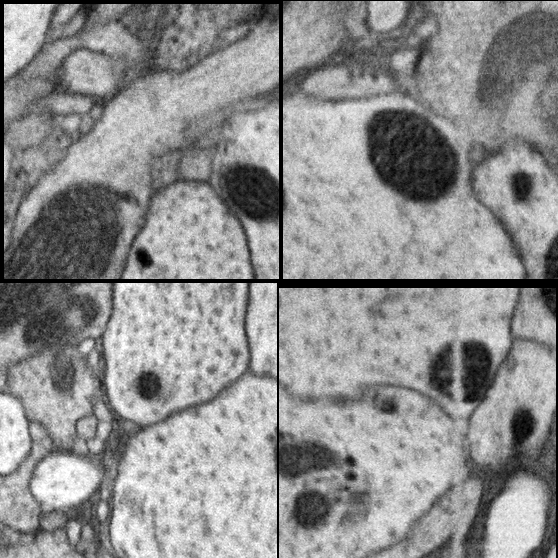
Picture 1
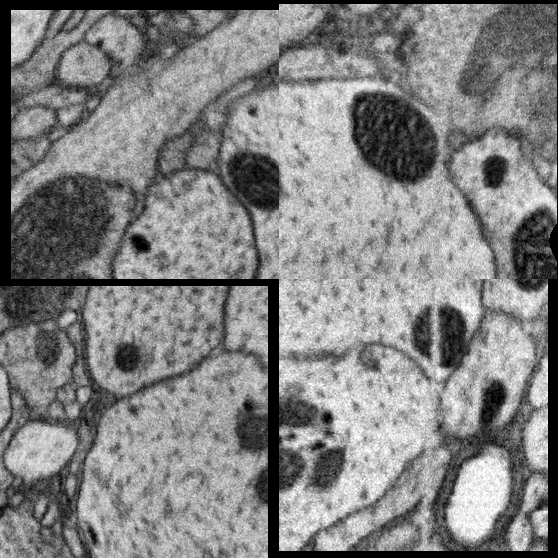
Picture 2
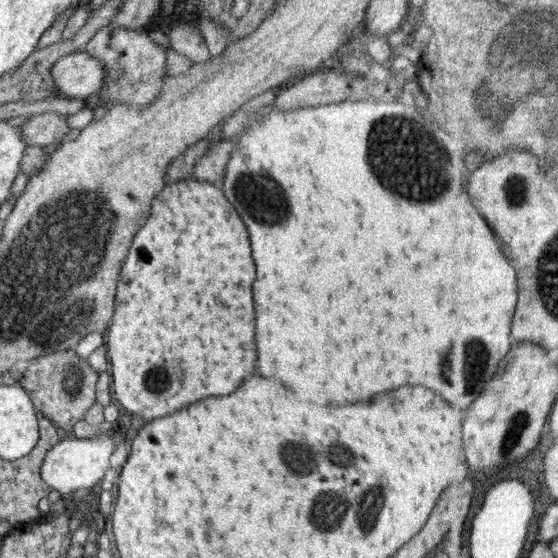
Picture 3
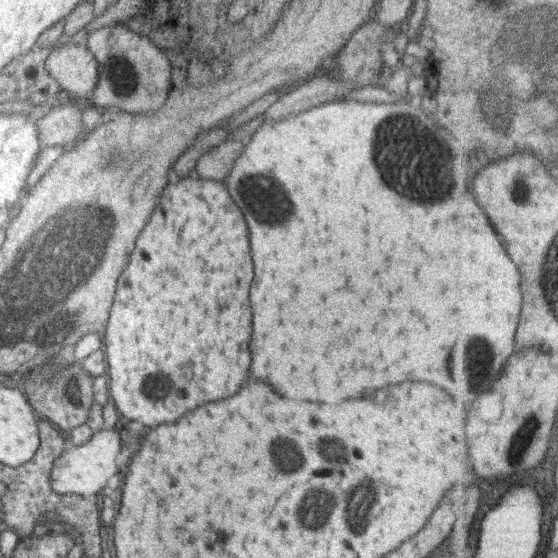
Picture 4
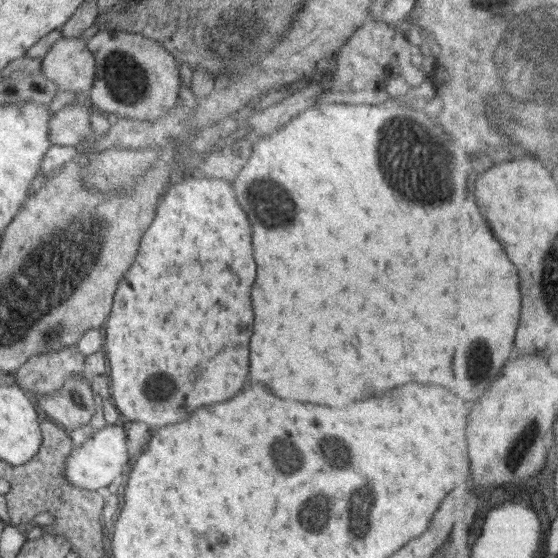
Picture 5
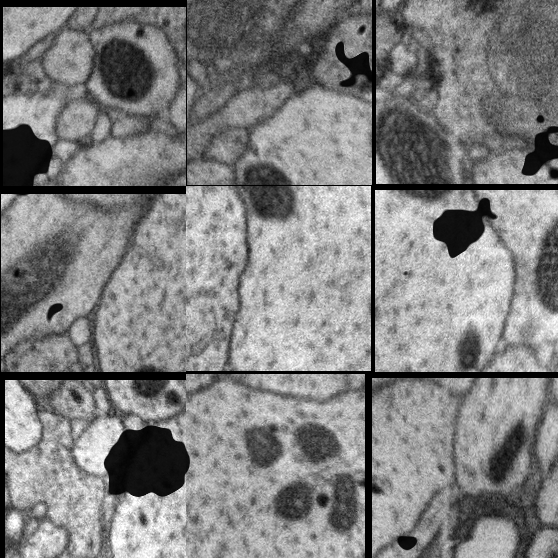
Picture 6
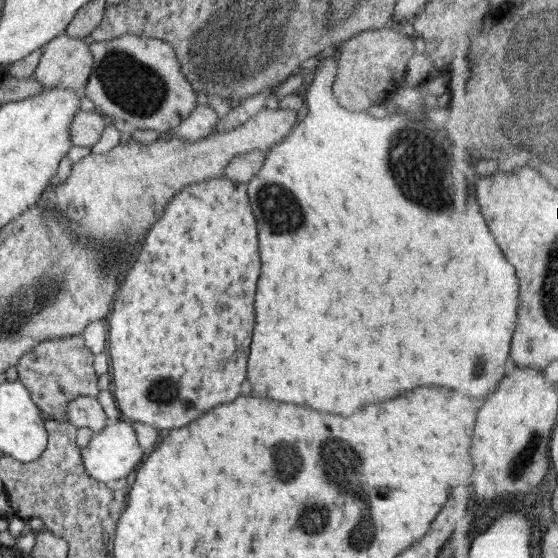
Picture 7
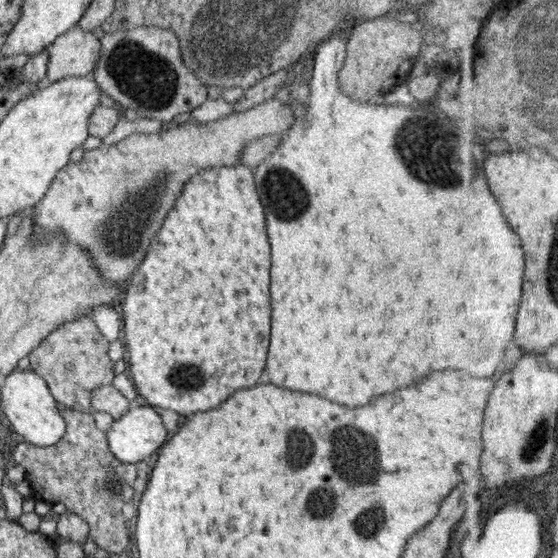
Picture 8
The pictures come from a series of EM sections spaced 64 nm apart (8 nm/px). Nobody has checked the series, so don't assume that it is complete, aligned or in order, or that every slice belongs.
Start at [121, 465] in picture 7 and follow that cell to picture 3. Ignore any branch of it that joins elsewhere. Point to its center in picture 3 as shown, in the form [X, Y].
[76, 463]

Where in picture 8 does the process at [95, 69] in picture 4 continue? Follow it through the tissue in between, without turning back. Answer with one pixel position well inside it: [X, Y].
[76, 53]

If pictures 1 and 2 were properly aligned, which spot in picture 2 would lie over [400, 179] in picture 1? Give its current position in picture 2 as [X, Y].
[382, 159]

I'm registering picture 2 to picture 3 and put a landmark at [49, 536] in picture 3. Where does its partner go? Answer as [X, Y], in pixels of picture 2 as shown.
[14, 524]

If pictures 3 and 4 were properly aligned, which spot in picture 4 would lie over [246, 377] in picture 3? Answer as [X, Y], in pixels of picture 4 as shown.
[241, 379]

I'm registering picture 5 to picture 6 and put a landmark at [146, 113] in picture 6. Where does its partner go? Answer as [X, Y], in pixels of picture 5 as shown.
[152, 124]

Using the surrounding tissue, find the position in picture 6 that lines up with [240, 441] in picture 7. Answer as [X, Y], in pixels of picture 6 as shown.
[215, 429]

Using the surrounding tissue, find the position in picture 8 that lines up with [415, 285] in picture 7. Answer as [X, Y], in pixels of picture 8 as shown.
[421, 263]

